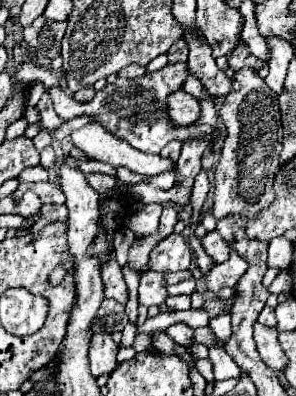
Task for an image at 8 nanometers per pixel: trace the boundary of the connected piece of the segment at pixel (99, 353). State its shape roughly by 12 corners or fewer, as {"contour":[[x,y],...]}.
{"contour":[[95,334],[89,368],[97,378],[117,366],[119,346],[111,334]]}

